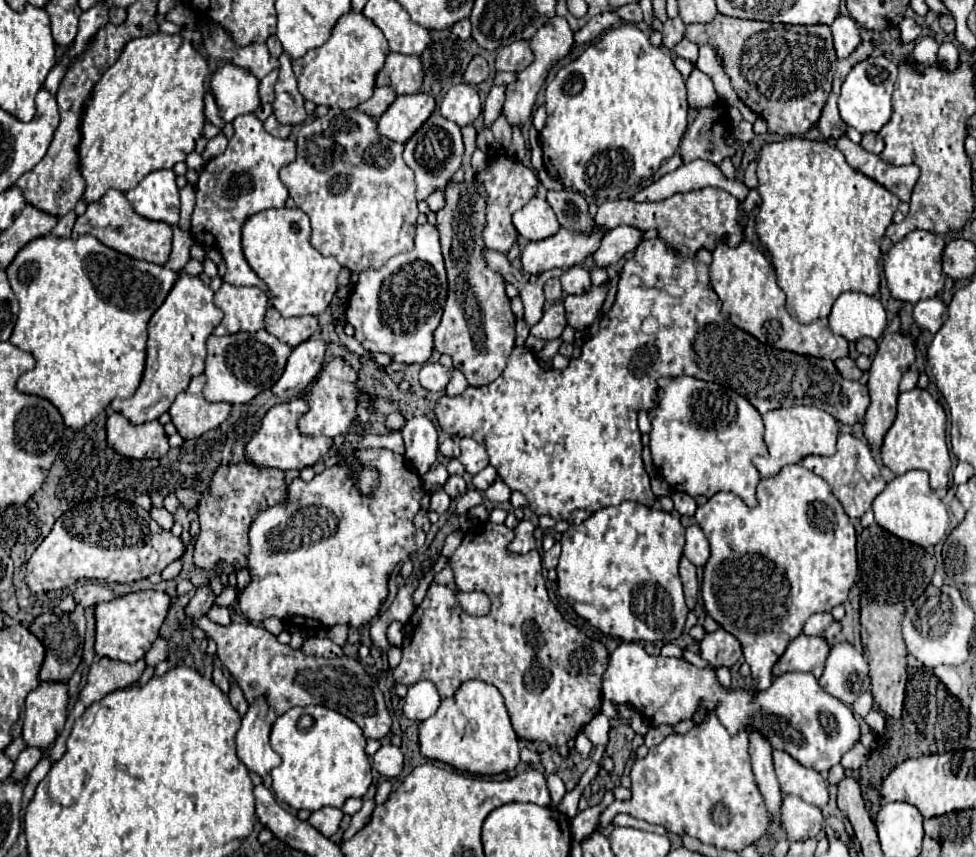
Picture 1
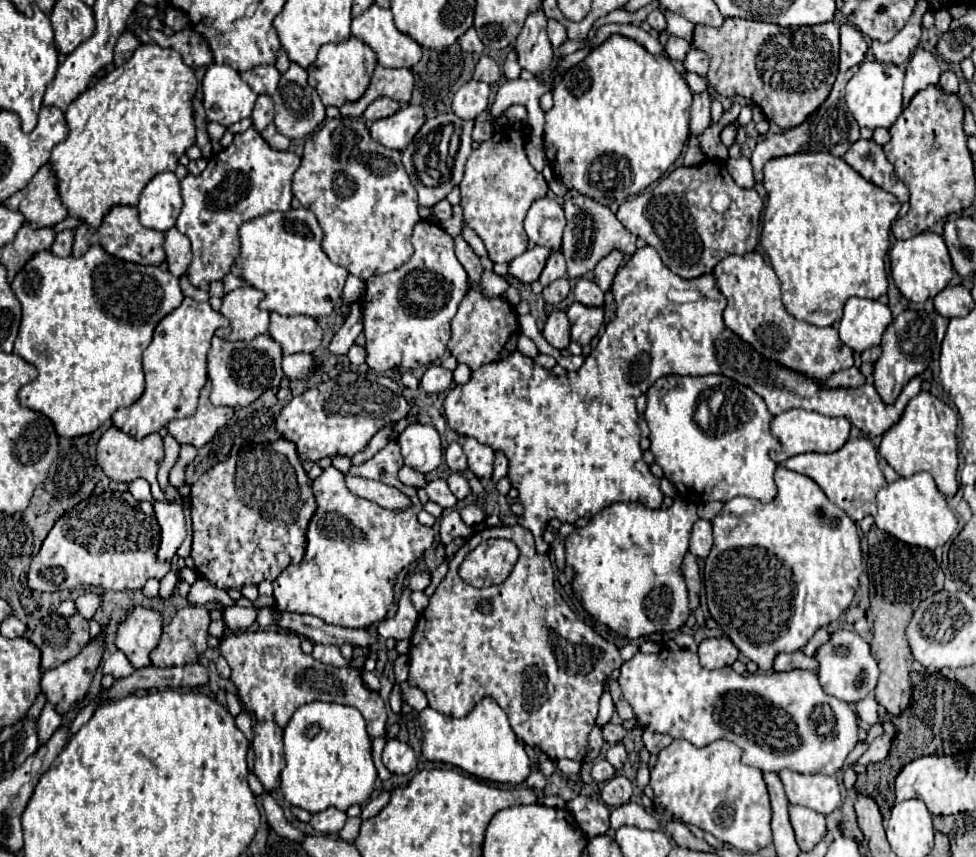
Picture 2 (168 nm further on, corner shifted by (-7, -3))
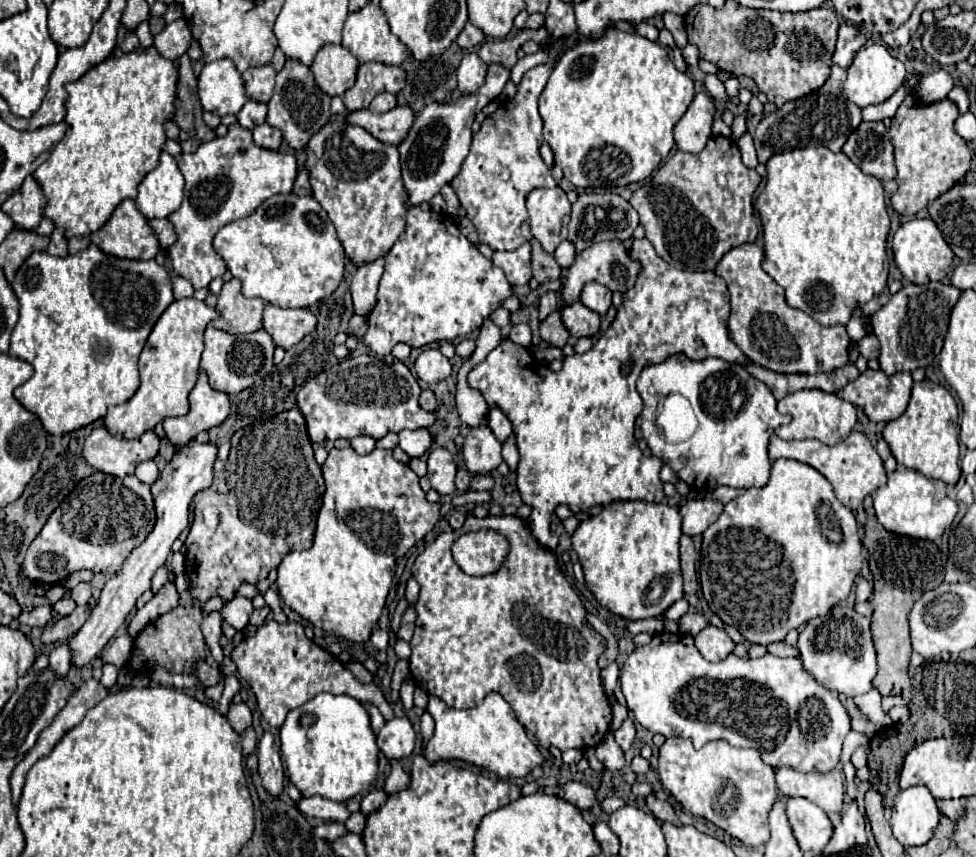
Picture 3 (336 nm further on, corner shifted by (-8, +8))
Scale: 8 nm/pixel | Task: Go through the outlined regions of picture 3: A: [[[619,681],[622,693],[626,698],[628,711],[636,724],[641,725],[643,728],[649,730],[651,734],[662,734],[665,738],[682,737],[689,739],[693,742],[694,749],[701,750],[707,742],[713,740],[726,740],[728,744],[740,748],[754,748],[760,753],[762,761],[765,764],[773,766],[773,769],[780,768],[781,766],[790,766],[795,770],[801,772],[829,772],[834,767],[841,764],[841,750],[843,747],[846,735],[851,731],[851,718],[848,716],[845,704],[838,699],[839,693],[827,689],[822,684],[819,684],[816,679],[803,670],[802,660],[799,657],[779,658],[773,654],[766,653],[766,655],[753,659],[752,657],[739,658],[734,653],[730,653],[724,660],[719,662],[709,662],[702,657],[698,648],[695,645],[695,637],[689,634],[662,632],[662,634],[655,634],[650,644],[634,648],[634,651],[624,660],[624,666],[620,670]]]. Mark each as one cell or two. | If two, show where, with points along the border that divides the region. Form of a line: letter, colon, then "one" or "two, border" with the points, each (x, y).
A: one

